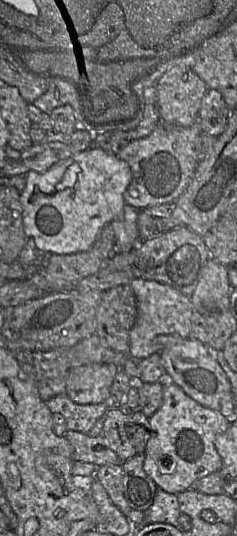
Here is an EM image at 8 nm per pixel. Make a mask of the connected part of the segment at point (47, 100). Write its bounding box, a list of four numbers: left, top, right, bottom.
[33,77,82,114]

